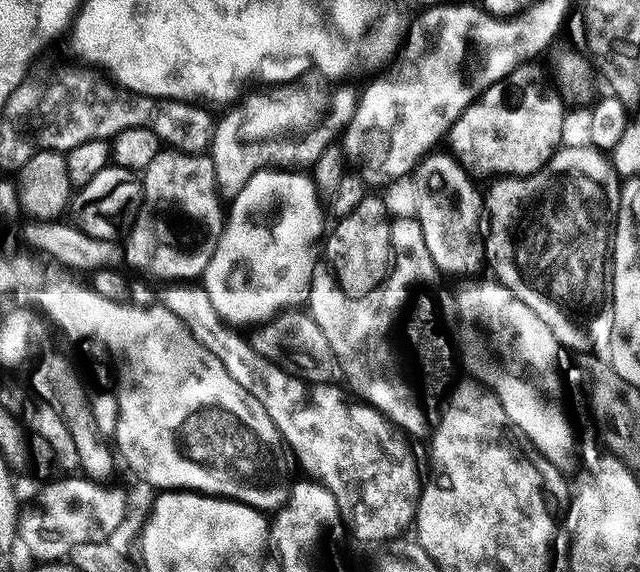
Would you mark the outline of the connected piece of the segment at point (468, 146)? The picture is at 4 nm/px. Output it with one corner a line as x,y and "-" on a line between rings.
532,67
523,69
524,80
507,78
491,85
454,122
451,155
473,177
529,176
561,147
566,105
540,81
539,70

